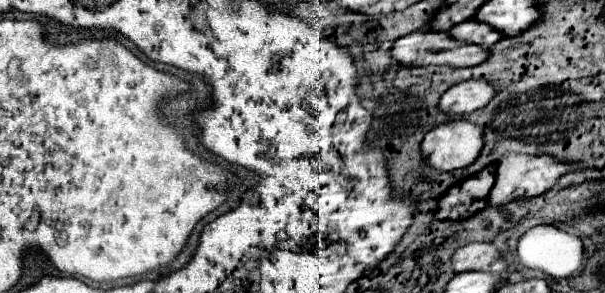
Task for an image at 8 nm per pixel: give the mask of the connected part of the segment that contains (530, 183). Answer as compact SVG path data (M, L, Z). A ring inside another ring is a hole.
M506 155L498 161L496 183L490 191L488 205L502 205L516 197L538 197L550 191L558 183L558 179L570 171L574 169L568 163L558 161L552 155Z

